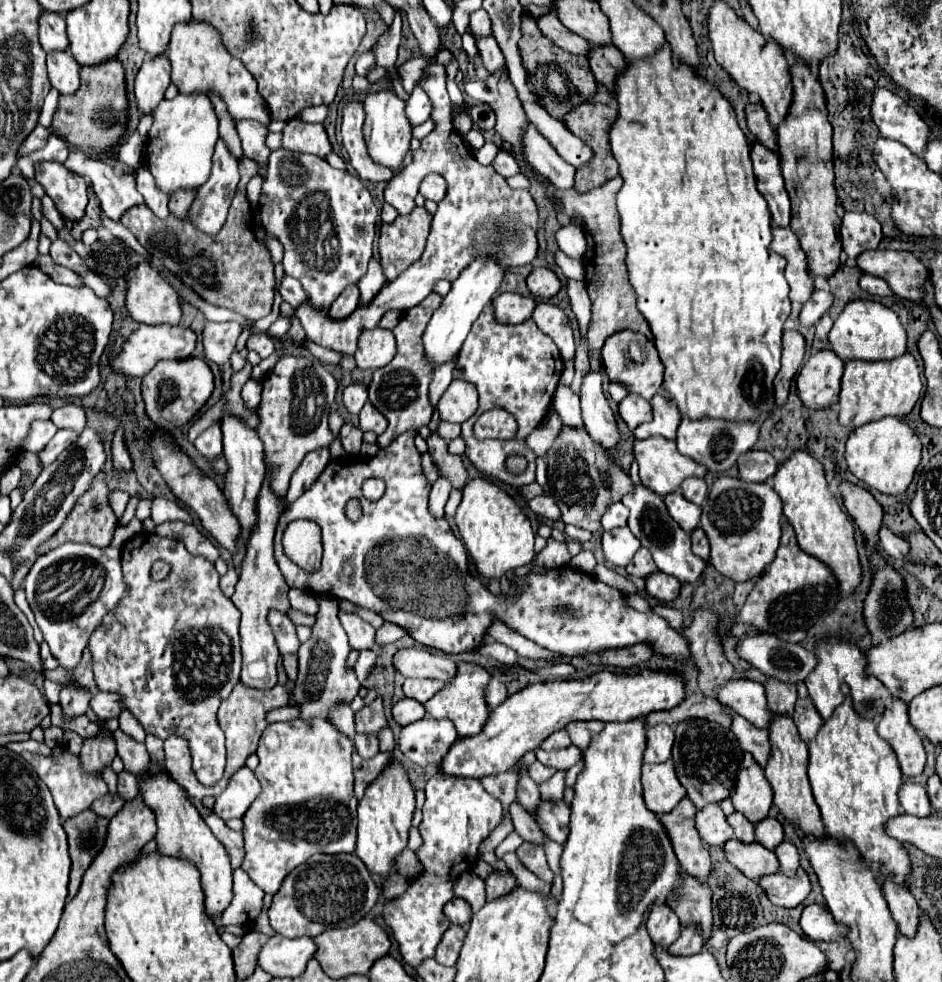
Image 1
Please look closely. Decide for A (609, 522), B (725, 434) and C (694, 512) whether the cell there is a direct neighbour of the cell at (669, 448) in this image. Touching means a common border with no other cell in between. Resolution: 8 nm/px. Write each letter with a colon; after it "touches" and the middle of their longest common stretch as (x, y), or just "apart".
A: apart
B: touches (690, 457)
C: touches (671, 491)

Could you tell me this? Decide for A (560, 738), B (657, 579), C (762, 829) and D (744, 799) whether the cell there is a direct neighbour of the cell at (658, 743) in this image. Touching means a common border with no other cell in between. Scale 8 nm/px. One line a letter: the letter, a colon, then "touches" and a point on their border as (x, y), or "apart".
A: apart
B: apart
C: apart
D: apart

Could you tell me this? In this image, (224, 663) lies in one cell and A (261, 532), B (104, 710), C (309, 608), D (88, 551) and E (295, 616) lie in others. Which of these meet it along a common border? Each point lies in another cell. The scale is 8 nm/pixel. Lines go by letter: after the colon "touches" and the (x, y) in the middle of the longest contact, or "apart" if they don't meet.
A: touches (239, 636)
B: touches (113, 693)
C: apart
D: touches (118, 602)
E: apart

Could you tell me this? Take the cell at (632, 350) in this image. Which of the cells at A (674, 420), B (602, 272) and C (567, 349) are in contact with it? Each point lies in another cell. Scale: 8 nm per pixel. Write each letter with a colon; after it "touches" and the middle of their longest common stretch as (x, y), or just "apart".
A: touches (654, 395)
B: touches (624, 329)
C: apart

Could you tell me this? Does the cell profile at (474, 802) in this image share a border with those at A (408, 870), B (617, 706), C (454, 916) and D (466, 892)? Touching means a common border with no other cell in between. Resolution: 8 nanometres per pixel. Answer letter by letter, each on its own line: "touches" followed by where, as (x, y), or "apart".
A: touches (422, 867)
B: touches (457, 777)
C: touches (444, 912)
D: touches (455, 879)

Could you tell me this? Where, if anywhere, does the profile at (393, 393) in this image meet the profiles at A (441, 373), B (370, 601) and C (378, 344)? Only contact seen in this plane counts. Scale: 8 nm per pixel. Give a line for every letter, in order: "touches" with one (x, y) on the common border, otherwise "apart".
A: touches (428, 390)
B: touches (397, 436)
C: touches (394, 354)

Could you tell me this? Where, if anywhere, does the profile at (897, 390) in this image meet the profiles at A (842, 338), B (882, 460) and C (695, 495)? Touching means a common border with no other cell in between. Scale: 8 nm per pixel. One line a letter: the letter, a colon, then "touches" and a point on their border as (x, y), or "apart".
A: touches (874, 361)
B: touches (877, 419)
C: apart

